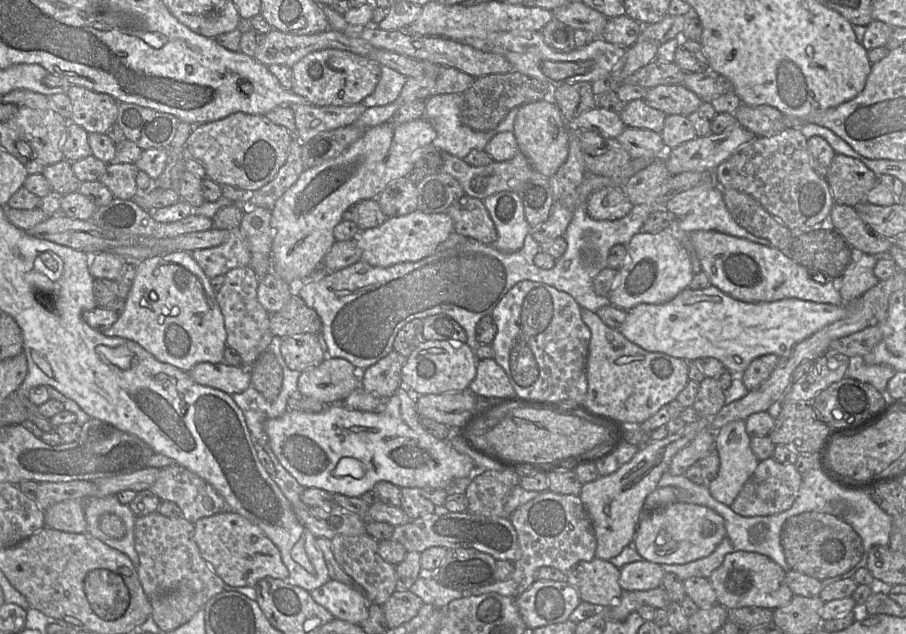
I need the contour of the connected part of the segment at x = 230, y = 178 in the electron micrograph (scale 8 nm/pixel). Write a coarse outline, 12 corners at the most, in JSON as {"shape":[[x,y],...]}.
{"shape":[[265,115],[194,126],[188,157],[248,193],[276,177],[293,137]]}

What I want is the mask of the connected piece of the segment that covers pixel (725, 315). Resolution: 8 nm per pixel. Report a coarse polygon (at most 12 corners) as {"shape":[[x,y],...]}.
{"shape":[[711,284],[636,305],[619,331],[649,352],[716,358],[741,379],[846,316]]}

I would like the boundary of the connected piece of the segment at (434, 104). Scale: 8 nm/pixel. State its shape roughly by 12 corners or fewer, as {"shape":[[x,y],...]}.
{"shape":[[461,93],[427,98],[432,145],[464,159],[499,132],[513,131],[518,109],[493,130],[476,131],[461,119]]}

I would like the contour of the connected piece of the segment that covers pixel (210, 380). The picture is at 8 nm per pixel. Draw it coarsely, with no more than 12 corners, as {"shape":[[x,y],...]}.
{"shape":[[201,362],[191,379],[229,394],[250,385],[248,368]]}

